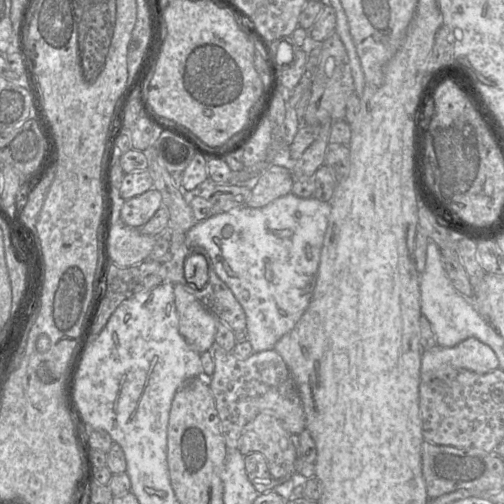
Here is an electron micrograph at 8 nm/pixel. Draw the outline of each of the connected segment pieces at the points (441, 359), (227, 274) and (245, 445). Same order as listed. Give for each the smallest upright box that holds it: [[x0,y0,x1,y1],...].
[[422,337,499,381],[186,192,330,352],[238,414,299,478]]

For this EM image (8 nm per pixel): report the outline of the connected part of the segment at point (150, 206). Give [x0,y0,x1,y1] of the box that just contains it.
[120,188,162,228]

